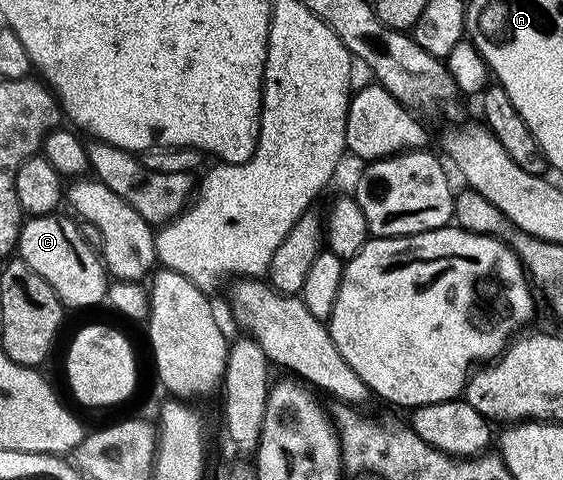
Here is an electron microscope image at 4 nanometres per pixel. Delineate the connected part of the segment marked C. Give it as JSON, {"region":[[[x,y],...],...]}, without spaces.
{"region":[[[61,216],[29,217],[21,226],[21,234],[17,236],[16,252],[20,260],[25,261],[31,271],[35,271],[35,275],[43,275],[43,279],[47,279],[62,306],[89,309],[106,300],[106,268],[102,258],[91,251],[91,247],[87,247],[87,239],[79,235],[78,222],[72,216]]]}

